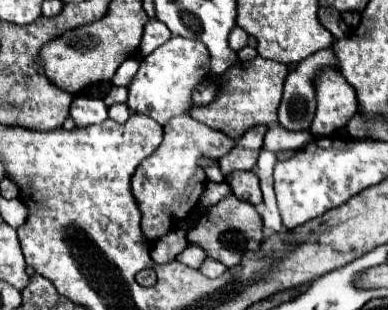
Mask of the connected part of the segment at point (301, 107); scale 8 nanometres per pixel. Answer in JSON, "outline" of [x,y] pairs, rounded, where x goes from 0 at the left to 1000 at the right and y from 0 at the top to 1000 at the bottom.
{"outline":[[[858,158],[817,165],[802,184],[781,190],[735,261],[729,319],[719,339],[719,403],[745,423],[791,423],[807,390],[817,339],[807,255],[838,216],[832,184],[843,184],[843,216],[869,216]]]}

